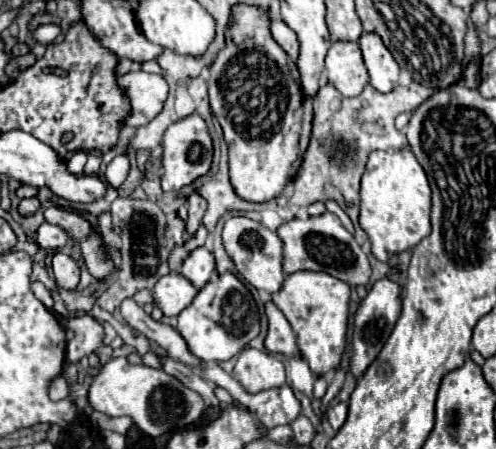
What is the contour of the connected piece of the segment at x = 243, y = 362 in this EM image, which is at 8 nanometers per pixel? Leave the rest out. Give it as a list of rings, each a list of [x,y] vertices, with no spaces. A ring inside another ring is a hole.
[[[245,348],[233,368],[233,376],[247,392],[261,392],[285,384],[285,366],[267,352]]]

